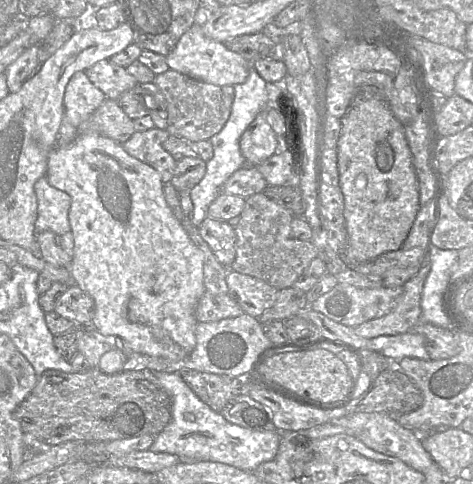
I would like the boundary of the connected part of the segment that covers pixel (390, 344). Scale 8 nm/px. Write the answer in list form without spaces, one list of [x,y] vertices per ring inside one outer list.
[[[417,332],[398,335],[382,335],[371,339],[373,351],[377,351],[391,362],[405,357],[431,360],[425,348],[425,338]]]

